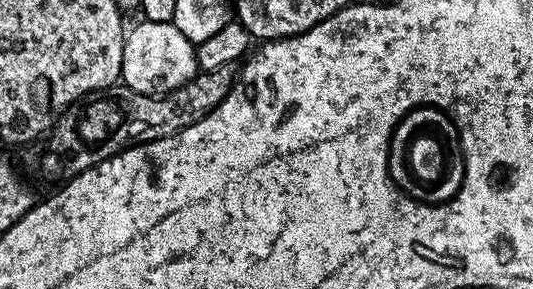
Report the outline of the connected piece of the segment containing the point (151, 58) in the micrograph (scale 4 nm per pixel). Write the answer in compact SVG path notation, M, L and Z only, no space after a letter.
M139 20L134 30L125 34L121 84L137 93L161 95L186 85L199 72L195 42L189 41L168 21Z

